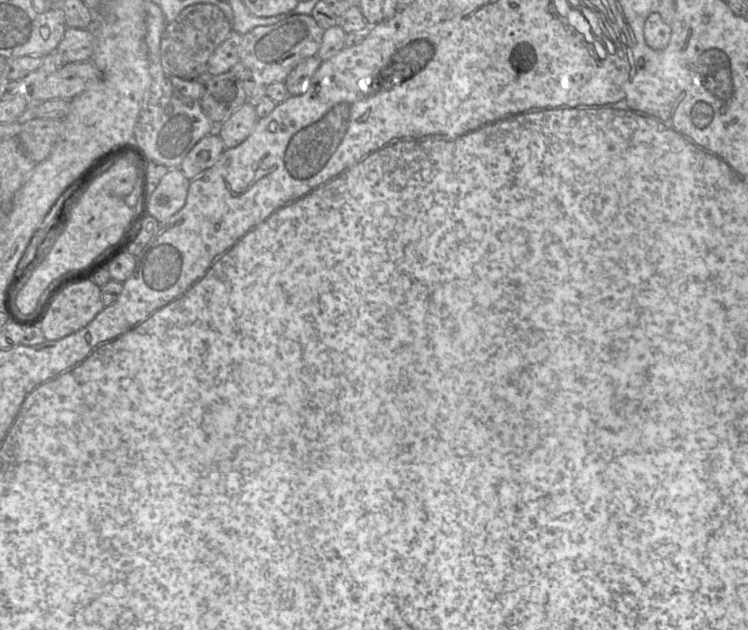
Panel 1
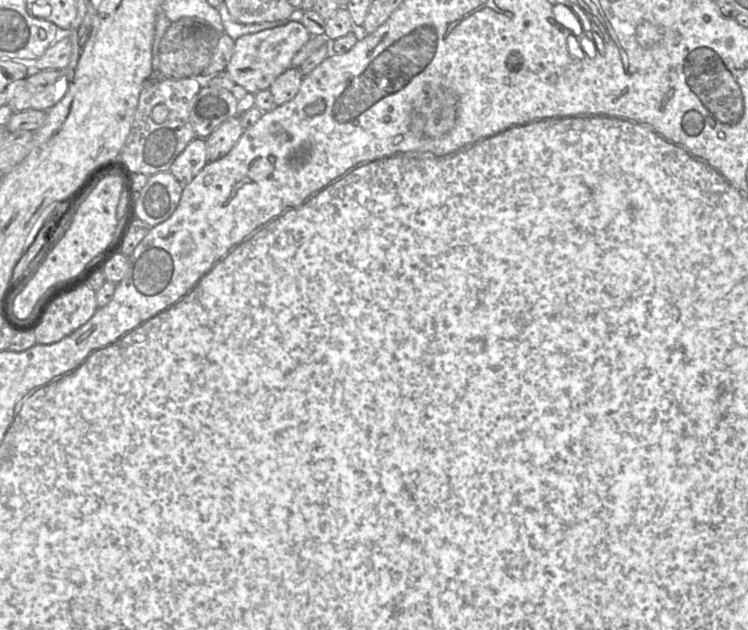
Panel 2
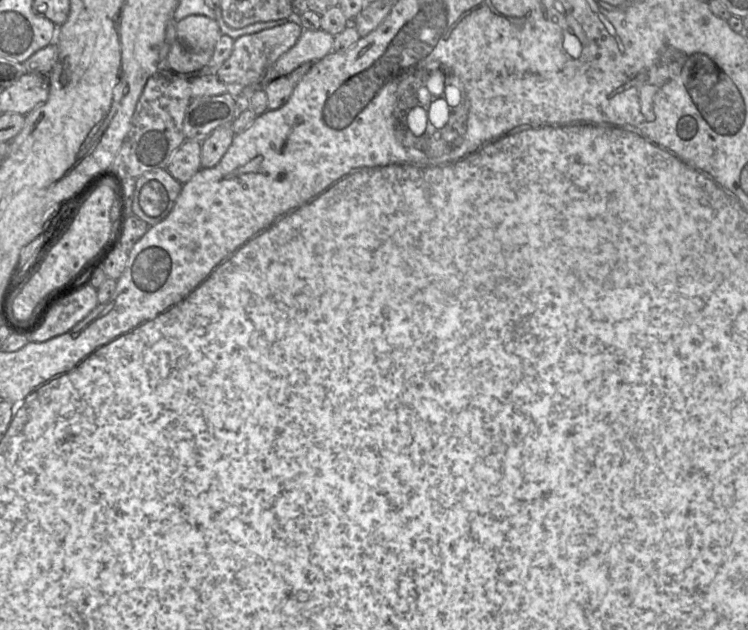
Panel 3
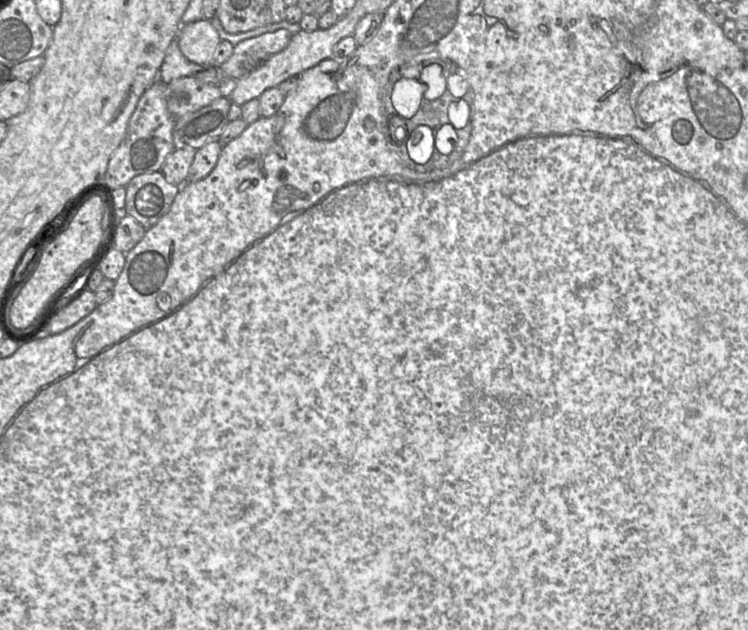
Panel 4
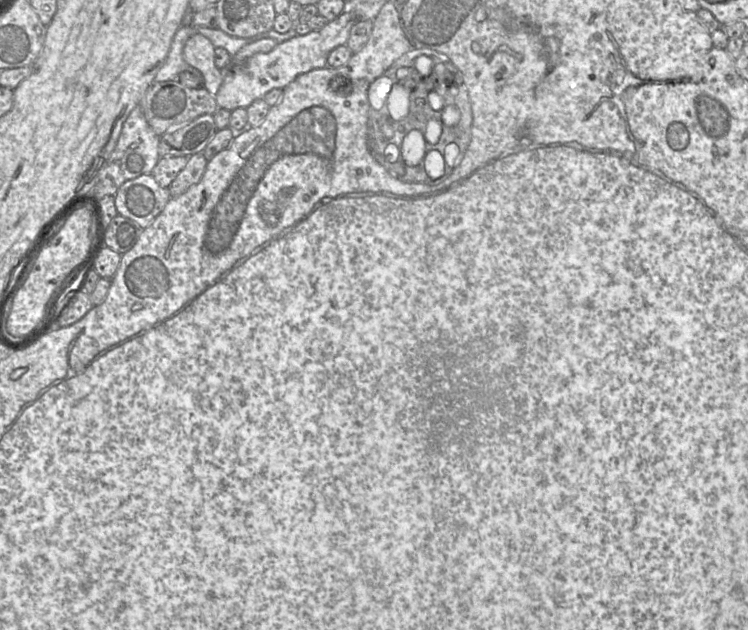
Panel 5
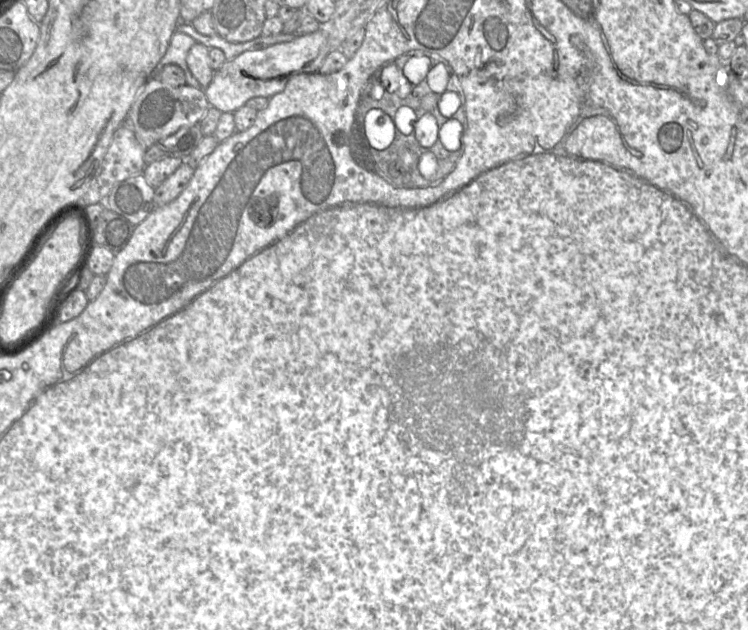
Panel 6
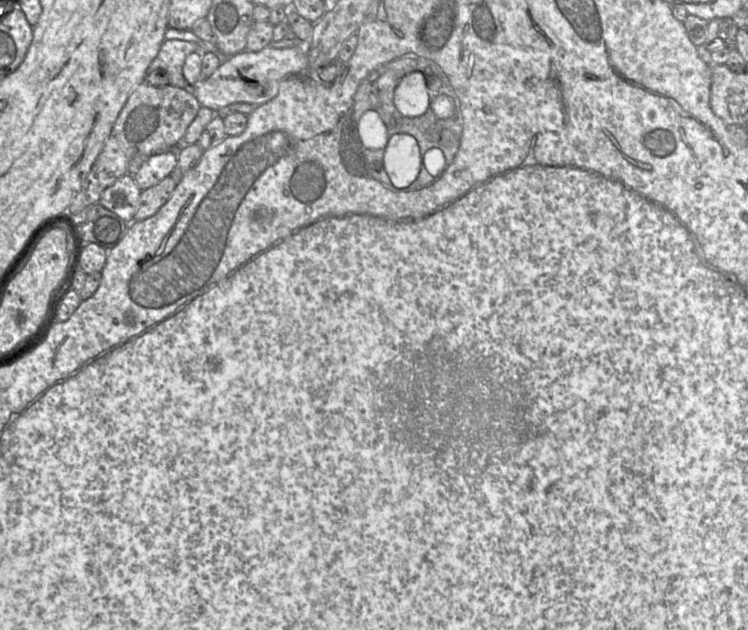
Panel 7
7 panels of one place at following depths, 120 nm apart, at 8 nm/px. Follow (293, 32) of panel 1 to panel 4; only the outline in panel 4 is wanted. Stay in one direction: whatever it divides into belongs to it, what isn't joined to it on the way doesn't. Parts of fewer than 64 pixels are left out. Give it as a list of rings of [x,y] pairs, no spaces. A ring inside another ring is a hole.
[[[279,29],[274,32],[268,32],[253,38],[245,39],[234,46],[232,55],[221,65],[204,68],[202,71],[195,73],[195,75],[187,77],[195,77],[202,83],[214,84],[217,86],[224,79],[238,80],[249,74],[270,56],[285,49],[291,37],[292,34],[290,31],[287,29]]]

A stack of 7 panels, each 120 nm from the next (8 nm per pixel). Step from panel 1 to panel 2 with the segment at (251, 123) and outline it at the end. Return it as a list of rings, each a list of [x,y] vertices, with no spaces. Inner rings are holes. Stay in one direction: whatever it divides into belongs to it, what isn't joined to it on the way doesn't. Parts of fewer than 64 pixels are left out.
[[[238,115],[220,124],[205,139],[208,161],[215,161],[225,156],[239,140],[243,131]]]

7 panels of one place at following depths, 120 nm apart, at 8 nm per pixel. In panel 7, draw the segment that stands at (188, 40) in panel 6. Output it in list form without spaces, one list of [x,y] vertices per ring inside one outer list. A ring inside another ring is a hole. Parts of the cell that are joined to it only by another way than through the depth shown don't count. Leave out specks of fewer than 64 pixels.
[[[165,39],[157,56],[148,67],[148,73],[162,68],[168,74],[169,85],[194,94],[195,86],[189,84],[183,75],[184,62],[192,52],[201,53],[198,44],[180,39]]]

